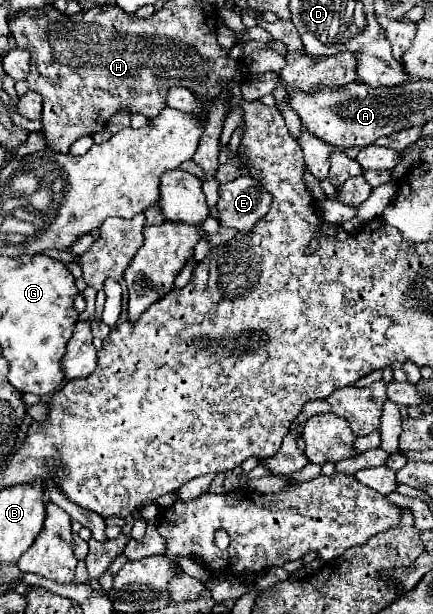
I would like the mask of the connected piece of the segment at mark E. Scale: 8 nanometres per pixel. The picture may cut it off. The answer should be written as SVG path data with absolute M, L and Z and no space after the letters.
M249 174L235 178L229 184L219 186L219 222L241 232L249 232L257 220L261 220L271 206L271 196L261 182L255 182Z

